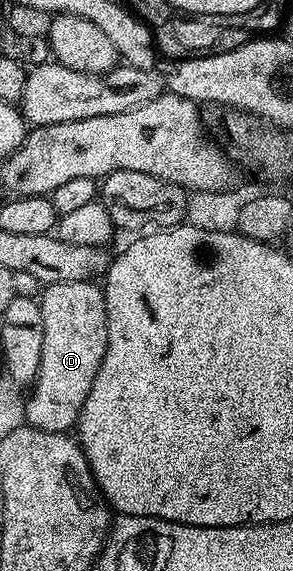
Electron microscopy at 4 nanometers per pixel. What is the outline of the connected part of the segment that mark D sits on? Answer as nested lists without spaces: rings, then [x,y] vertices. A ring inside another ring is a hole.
[[[79,282],[73,285],[74,296],[41,297],[42,329],[44,346],[38,367],[38,375],[33,381],[29,394],[25,397],[25,423],[32,428],[49,432],[69,433],[77,425],[78,415],[84,406],[84,398],[100,370],[100,362],[108,346],[108,318],[106,317],[106,293],[94,282]]]

